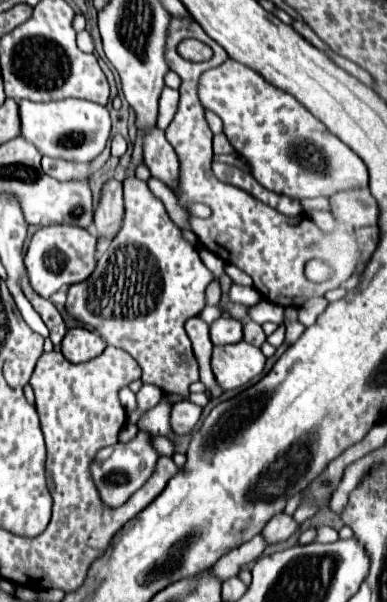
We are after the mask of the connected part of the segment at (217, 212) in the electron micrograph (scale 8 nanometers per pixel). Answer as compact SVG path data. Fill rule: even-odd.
M172 17L172 25L168 25L168 45L164 47L164 57L168 57L168 69L178 73L182 79L178 111L166 129L166 139L174 147L178 159L182 161L180 201L182 201L182 205L204 203L212 209L212 215L208 219L192 219L190 221L192 231L198 235L202 245L208 251L212 251L214 255L218 255L222 261L232 263L238 269L242 269L244 273L248 273L252 277L258 293L266 301L272 301L282 307L298 309L300 305L304 305L304 301L308 301L312 297L322 297L328 289L334 289L342 281L346 281L352 275L354 265L356 265L356 251L348 249L348 265L336 265L336 275L332 275L328 281L324 281L324 283L308 281L304 275L304 265L310 259L322 259L326 263L336 261L340 255L340 241L336 241L332 235L322 233L314 225L314 221L308 219L306 215L296 215L296 217L282 215L280 211L272 209L270 205L264 205L262 201L254 199L250 193L246 193L234 185L226 185L214 177L212 167L210 167L210 163L212 163L212 131L204 119L204 109L198 101L196 87L198 87L200 73L222 65L228 59L228 53L216 41L212 41L196 21L192 21L192 19L184 21L180 17ZM190 37L210 45L214 51L214 57L204 63L184 61L178 55L176 45Z

